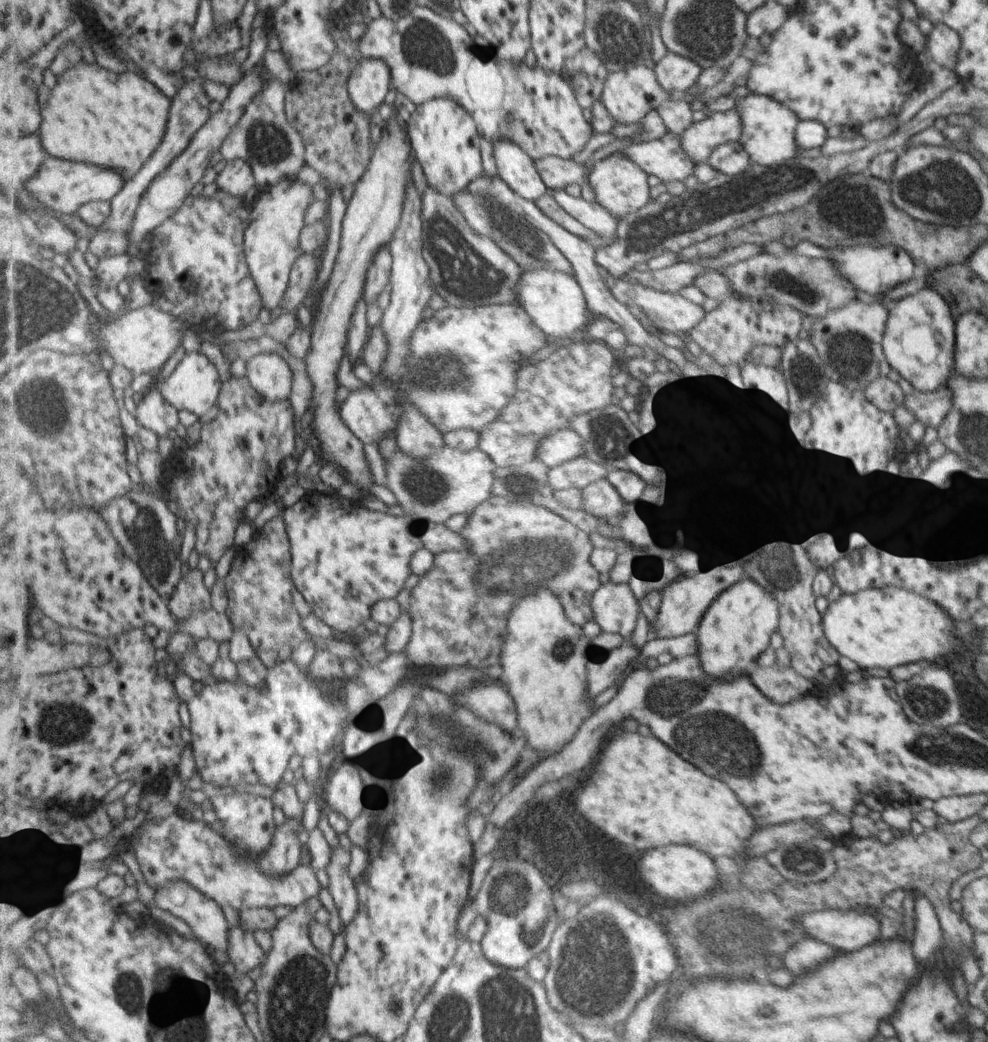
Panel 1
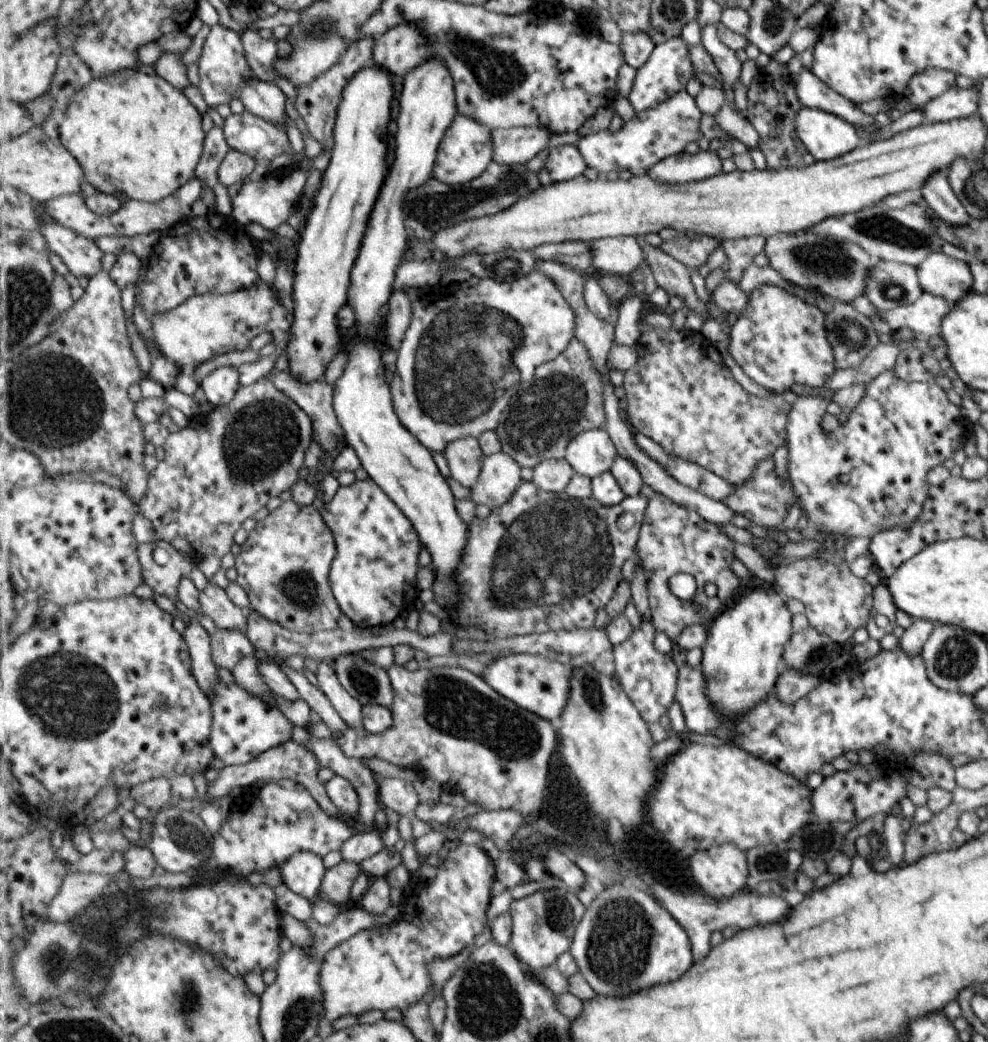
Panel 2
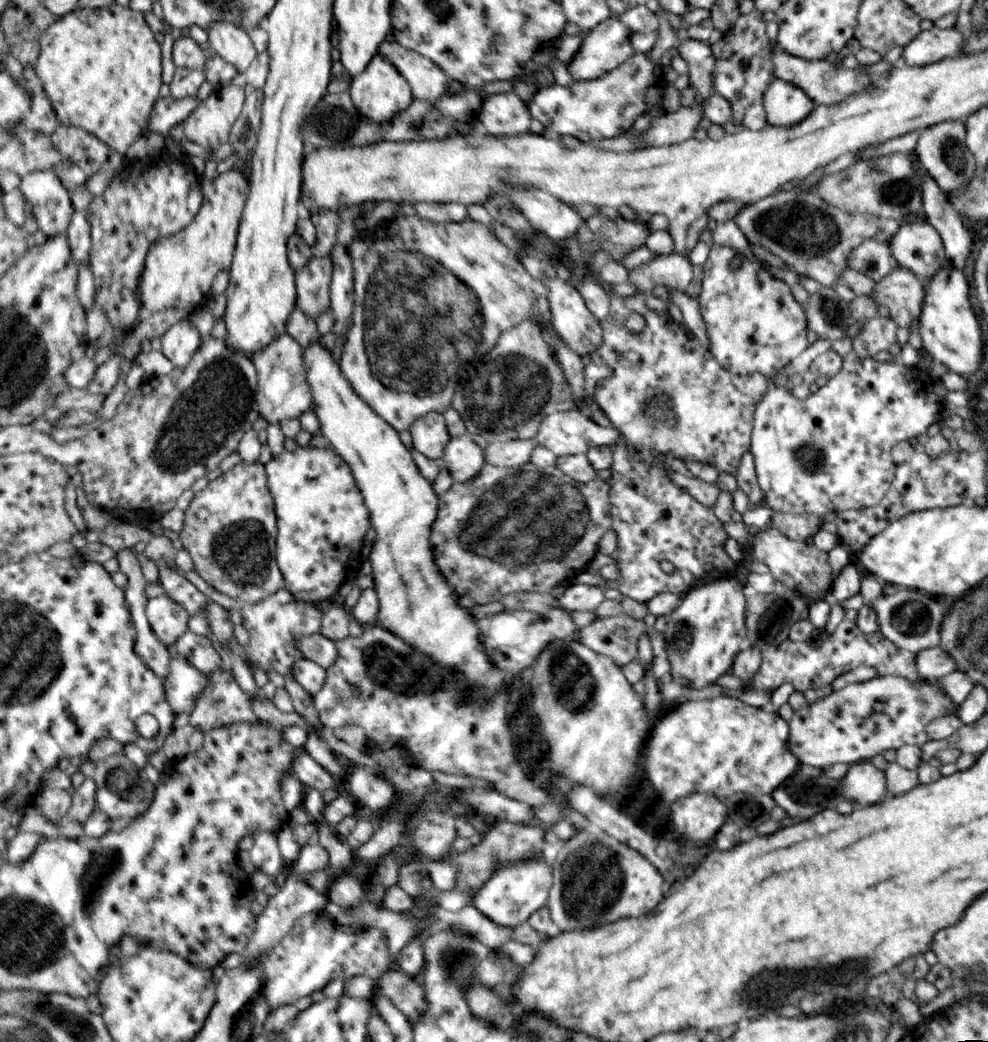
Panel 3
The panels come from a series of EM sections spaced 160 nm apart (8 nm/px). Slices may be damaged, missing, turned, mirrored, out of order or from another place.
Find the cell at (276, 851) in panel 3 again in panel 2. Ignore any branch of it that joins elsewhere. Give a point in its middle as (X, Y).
(304, 873)

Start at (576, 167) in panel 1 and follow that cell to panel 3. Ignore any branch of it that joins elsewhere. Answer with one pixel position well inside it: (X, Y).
(427, 80)

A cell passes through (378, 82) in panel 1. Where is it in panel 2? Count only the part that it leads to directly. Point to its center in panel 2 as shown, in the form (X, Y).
(402, 49)

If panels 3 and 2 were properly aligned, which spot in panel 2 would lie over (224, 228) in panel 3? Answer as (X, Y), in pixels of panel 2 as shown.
(282, 294)

